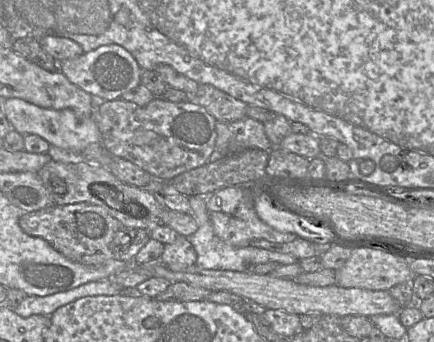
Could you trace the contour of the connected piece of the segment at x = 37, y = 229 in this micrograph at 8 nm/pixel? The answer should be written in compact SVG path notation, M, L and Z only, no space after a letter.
M91 203L53 205L24 213L19 219L19 225L26 234L44 239L67 259L84 265L100 264L113 259L113 238L118 231L126 228L105 209Z

